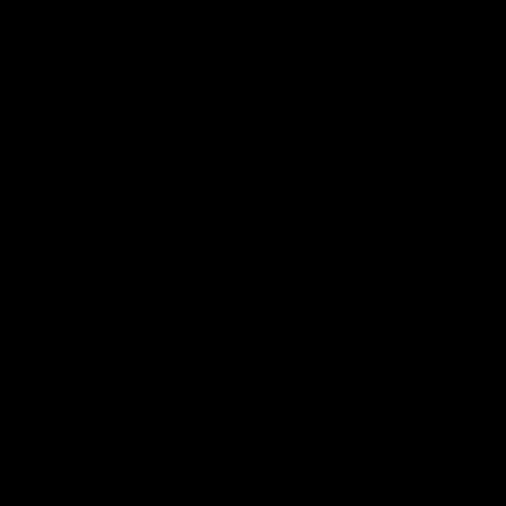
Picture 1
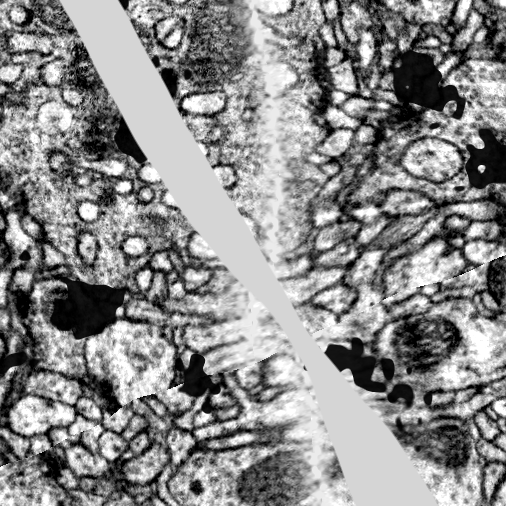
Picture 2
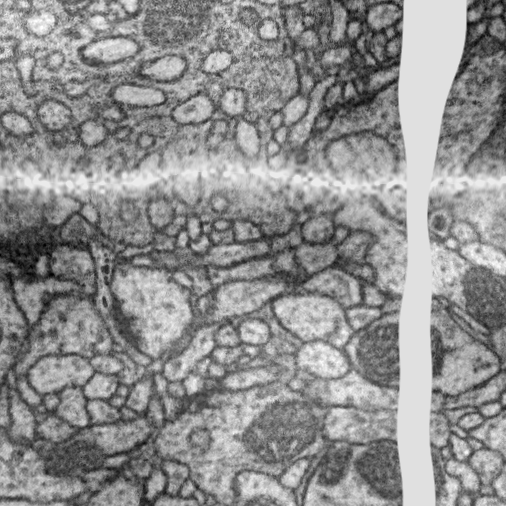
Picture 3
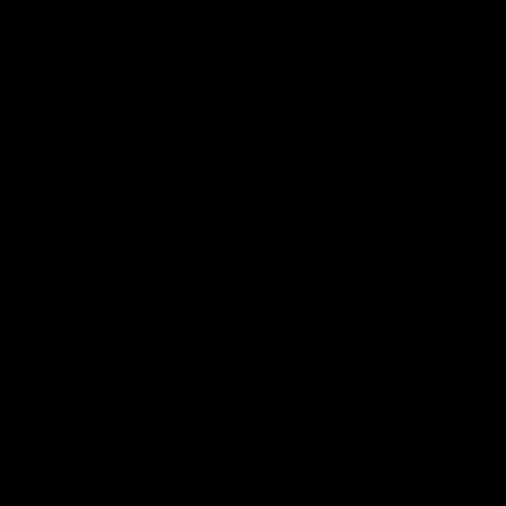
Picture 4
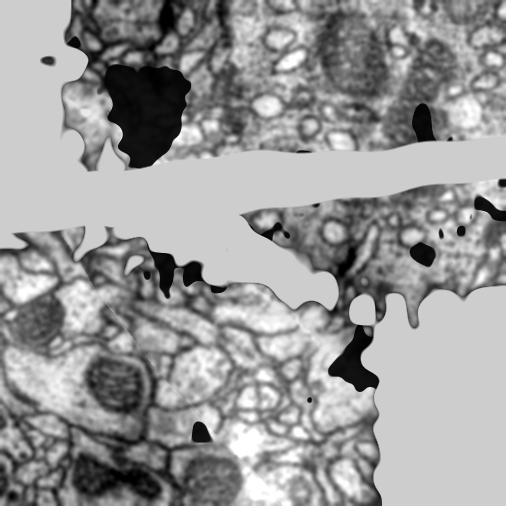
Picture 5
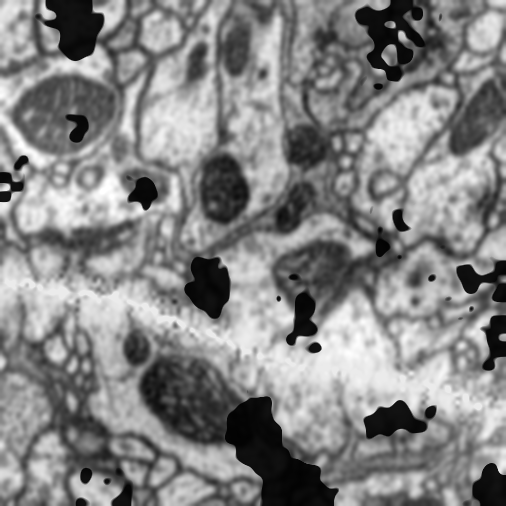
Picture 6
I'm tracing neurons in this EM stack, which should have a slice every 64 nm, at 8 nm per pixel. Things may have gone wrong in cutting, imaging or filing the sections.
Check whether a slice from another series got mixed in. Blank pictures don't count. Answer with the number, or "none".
6

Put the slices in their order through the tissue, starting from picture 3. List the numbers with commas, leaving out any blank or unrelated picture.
3, 2, 5

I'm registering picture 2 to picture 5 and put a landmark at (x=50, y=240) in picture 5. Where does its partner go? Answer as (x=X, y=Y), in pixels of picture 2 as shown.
(x=478, y=207)

